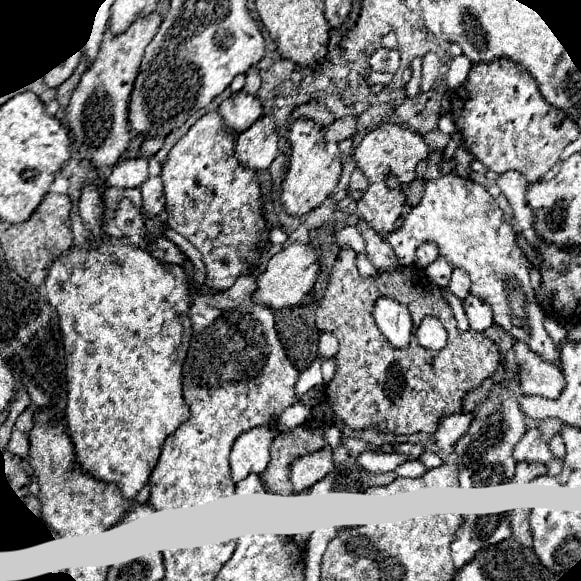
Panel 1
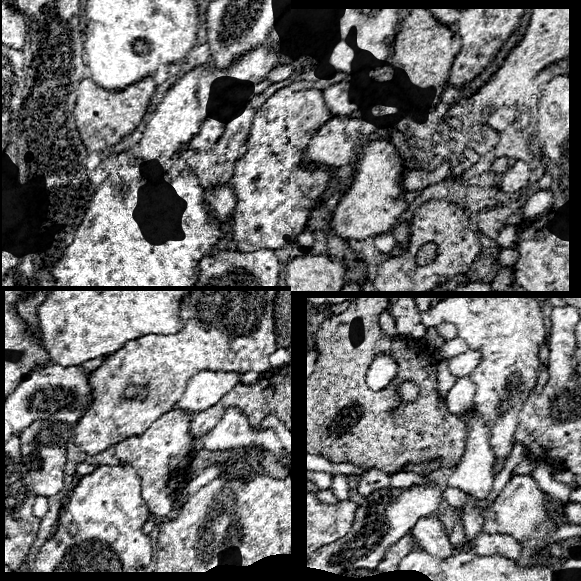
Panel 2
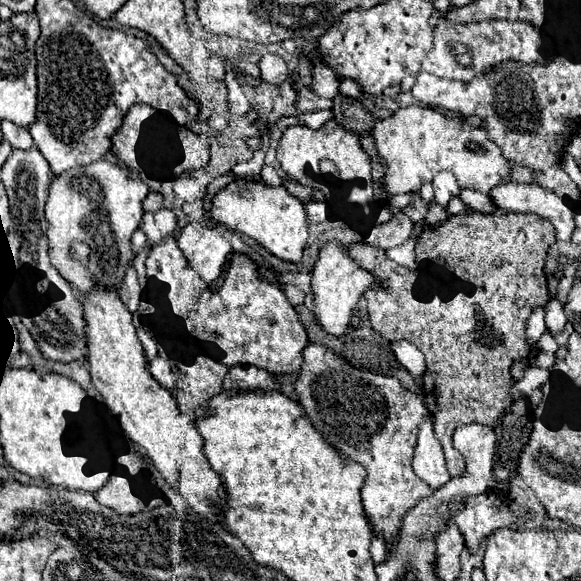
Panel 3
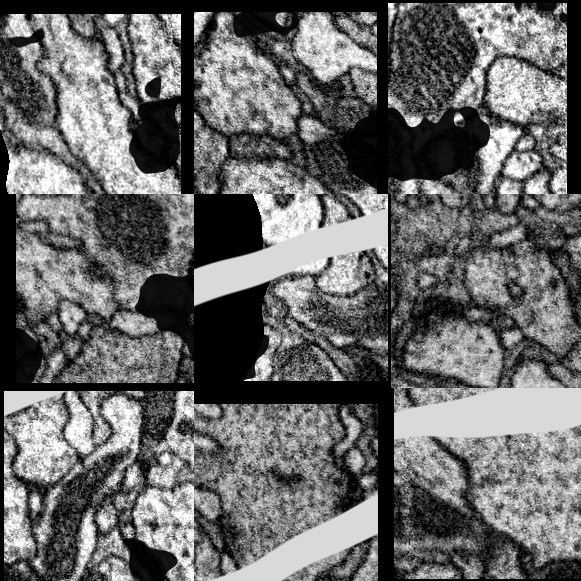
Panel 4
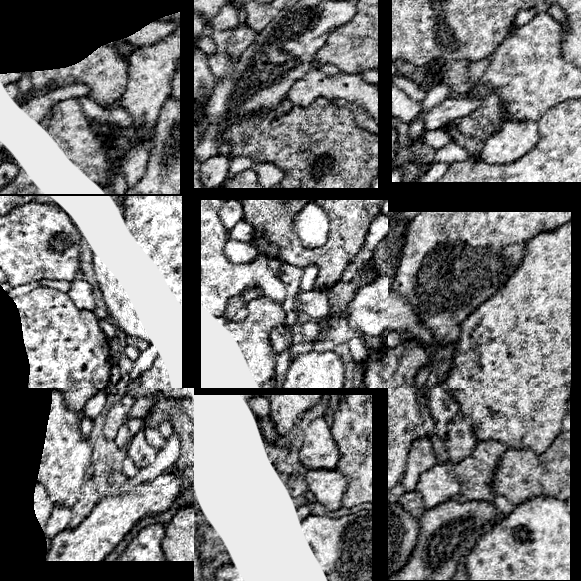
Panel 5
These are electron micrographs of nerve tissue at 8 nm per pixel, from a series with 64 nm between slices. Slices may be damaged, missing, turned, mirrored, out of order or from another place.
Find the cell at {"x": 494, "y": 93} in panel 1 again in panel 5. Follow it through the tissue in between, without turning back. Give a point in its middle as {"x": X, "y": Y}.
{"x": 69, "y": 361}

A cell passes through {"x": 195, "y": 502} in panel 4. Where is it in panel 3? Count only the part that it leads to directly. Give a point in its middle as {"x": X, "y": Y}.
{"x": 406, "y": 354}

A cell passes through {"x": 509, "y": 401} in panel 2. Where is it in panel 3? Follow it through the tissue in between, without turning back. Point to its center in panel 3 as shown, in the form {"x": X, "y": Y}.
{"x": 418, "y": 142}

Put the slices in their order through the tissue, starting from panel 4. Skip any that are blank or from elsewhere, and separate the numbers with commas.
4, 3, 2, 1, 5

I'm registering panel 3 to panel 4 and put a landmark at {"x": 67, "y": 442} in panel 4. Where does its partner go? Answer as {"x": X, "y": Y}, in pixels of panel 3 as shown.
{"x": 415, "y": 472}

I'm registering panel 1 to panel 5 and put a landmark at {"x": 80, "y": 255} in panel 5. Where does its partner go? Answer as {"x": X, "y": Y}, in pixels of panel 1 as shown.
{"x": 528, "y": 223}

